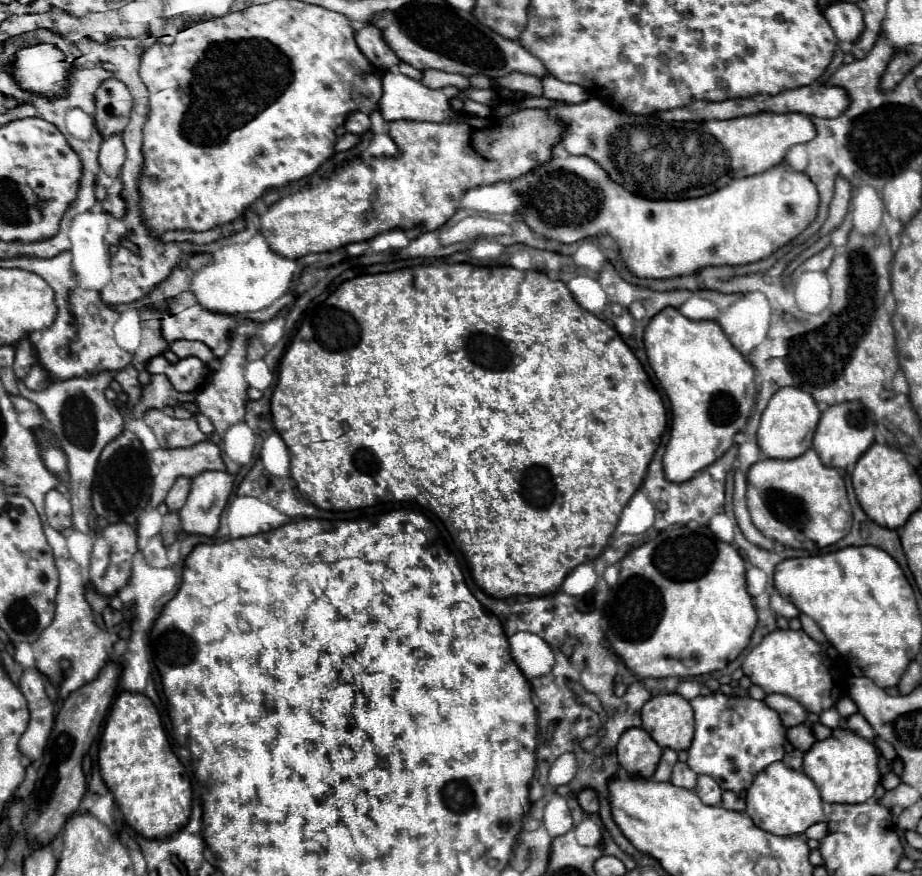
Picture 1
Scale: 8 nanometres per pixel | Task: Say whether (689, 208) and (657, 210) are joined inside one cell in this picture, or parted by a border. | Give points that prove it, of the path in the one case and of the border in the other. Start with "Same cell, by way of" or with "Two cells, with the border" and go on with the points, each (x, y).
Same cell, by way of (673, 206)

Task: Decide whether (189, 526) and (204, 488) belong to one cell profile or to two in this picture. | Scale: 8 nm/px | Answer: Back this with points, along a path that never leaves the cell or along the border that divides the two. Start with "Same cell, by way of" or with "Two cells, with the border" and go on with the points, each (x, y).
Same cell, by way of (187, 524)

